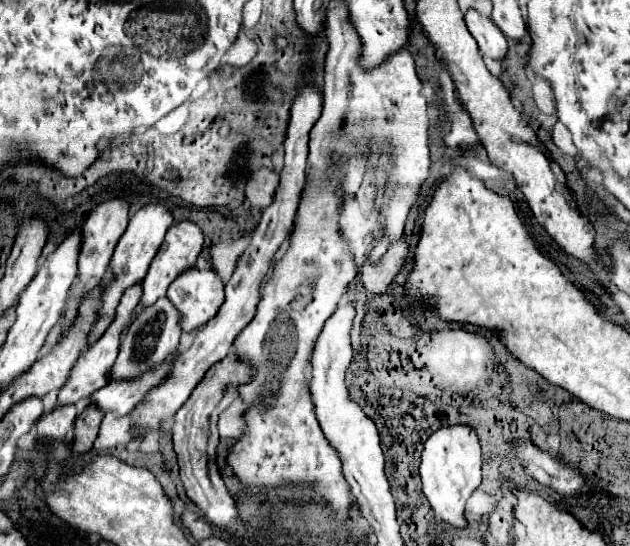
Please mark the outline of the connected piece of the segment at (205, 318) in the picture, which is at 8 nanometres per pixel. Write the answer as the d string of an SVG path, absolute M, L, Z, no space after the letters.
M188 269L168 289L170 301L182 315L182 331L190 333L208 323L224 303L224 283L212 269Z

